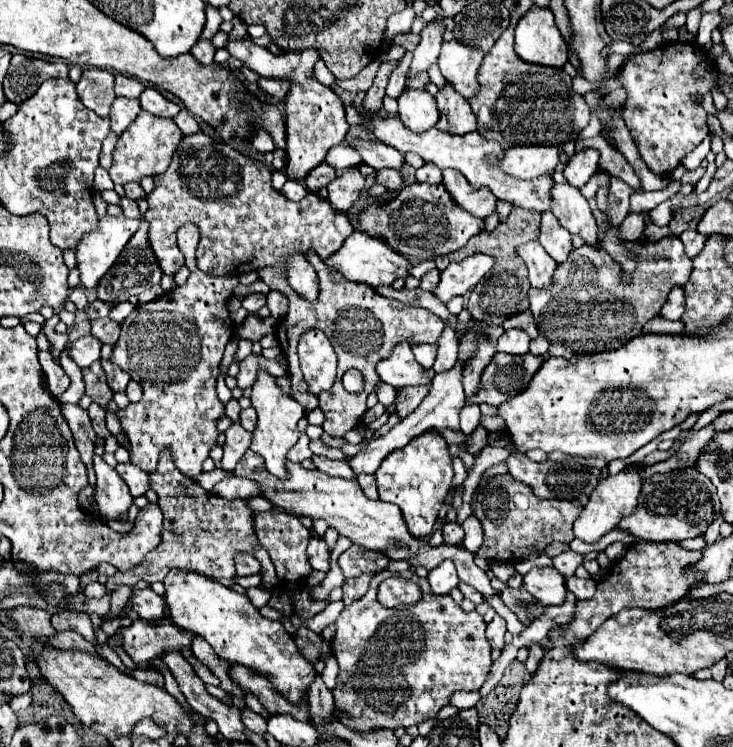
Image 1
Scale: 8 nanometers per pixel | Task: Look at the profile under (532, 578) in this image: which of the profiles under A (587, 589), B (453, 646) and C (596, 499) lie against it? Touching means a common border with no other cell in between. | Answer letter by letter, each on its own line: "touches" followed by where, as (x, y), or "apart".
A: touches (565, 585)
B: apart
C: apart

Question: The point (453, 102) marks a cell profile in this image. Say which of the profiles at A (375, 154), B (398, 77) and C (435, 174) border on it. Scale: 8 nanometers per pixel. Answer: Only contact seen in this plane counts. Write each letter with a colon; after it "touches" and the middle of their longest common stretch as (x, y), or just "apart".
A: apart
B: apart
C: apart

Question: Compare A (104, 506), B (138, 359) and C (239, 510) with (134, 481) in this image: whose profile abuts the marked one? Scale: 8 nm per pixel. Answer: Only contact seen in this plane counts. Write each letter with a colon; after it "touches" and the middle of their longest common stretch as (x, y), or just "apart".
A: touches (124, 481)
B: touches (139, 467)
C: touches (149, 480)

